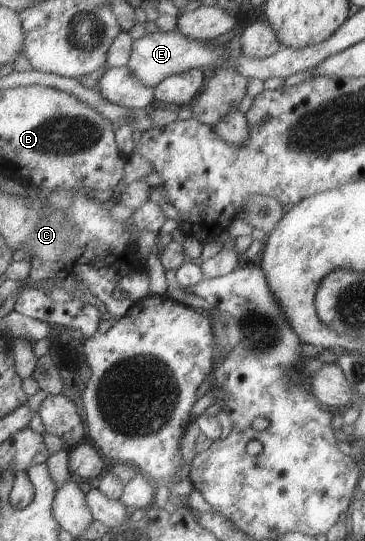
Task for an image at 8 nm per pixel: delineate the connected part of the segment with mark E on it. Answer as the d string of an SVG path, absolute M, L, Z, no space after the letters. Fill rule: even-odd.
M174 30L171 32L160 32L145 34L136 39L132 44L132 52L127 63L129 71L147 87L154 87L161 83L169 75L189 71L198 67L209 67L213 69L227 59L227 53L221 47L213 47L206 41L195 41L191 37L185 37L183 33Z

